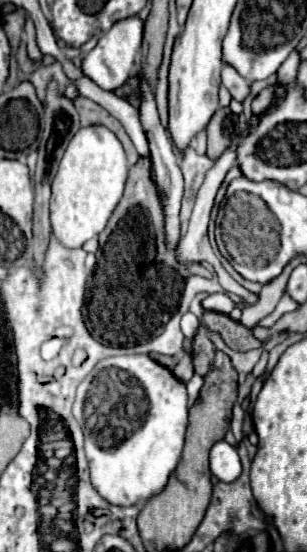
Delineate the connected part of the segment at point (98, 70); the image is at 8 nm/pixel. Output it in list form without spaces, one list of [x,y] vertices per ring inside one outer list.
[[[129,16],[125,20],[119,20],[113,24],[113,28],[109,28],[97,42],[97,46],[85,54],[83,60],[83,74],[89,76],[99,88],[103,90],[115,90],[119,86],[125,84],[125,80],[129,78],[133,64],[135,64],[135,56],[141,50],[141,40],[143,40],[143,20],[139,16]]]

